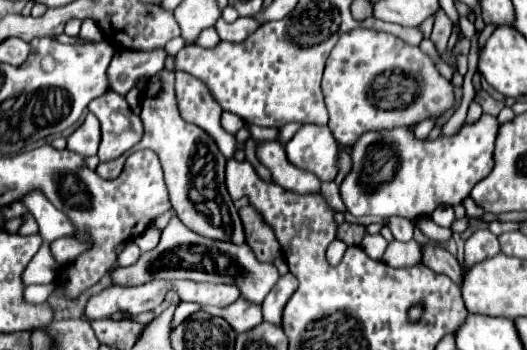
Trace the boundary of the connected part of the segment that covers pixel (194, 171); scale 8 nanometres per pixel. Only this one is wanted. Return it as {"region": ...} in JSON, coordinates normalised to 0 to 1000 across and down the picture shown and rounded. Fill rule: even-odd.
{"region":[[[307,200],[285,223],[269,269],[266,337],[273,349],[273,389],[254,423],[285,423],[300,440],[311,486],[311,514],[319,526],[323,577],[338,606],[338,623],[380,674],[440,697],[463,697],[467,674],[452,600],[425,531],[429,451],[417,440],[402,394],[383,366],[376,366],[372,354],[357,354],[342,331],[326,206]]]}

